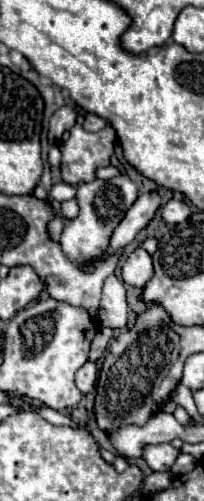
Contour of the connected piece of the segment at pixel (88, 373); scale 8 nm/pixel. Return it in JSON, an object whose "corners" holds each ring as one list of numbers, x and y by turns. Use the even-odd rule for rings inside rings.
{"corners":[[87,361,75,375,75,383,81,393,89,393,95,385,95,379,97,379,97,367,93,361]]}

